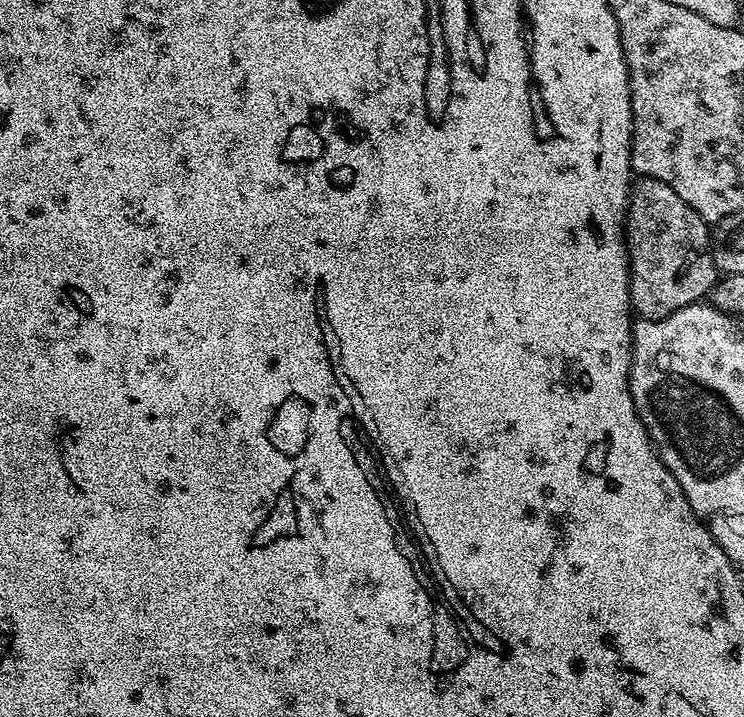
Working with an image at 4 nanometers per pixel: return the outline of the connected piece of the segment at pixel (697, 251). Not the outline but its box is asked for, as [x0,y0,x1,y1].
[624,176,718,320]

